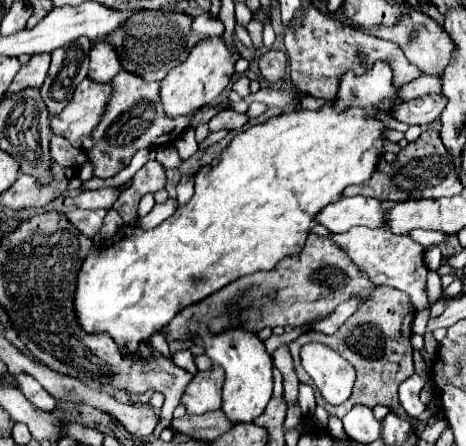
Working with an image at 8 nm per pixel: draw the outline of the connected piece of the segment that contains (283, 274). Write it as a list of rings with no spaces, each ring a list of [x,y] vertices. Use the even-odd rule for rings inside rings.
[[[309,235],[303,251],[297,257],[287,257],[273,271],[245,275],[199,303],[185,307],[165,327],[165,335],[167,339],[191,341],[191,333],[187,329],[189,319],[207,323],[215,333],[237,327],[237,323],[249,331],[261,331],[277,325],[299,327],[329,317],[339,303],[349,301],[353,295],[363,295],[367,289],[367,277],[353,265],[353,261],[349,261],[349,255],[341,247],[337,247],[331,239]]]

